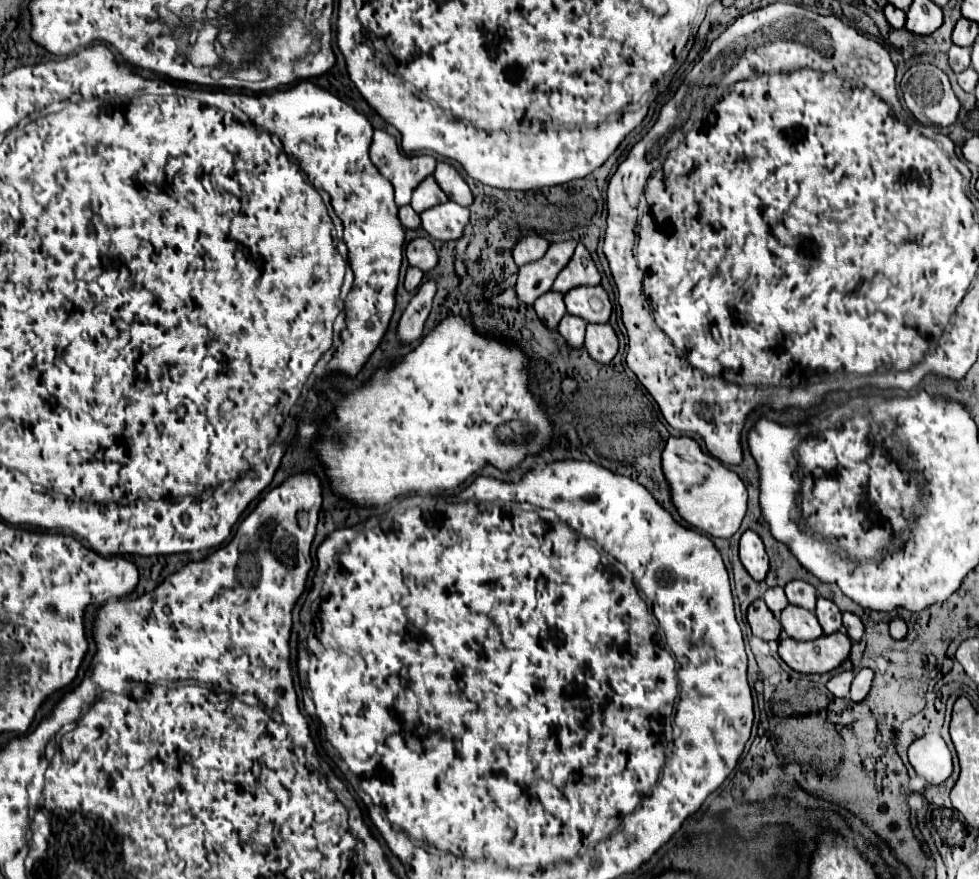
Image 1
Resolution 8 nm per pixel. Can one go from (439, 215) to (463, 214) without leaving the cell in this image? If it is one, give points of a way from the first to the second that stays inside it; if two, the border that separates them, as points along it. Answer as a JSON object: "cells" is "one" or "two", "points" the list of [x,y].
{"cells":"one","points":[[451,216]]}

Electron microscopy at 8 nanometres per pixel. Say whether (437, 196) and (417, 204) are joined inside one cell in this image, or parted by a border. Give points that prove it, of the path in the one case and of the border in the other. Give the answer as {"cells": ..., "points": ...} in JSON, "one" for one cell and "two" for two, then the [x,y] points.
{"cells":"one","points":[[427,199]]}

